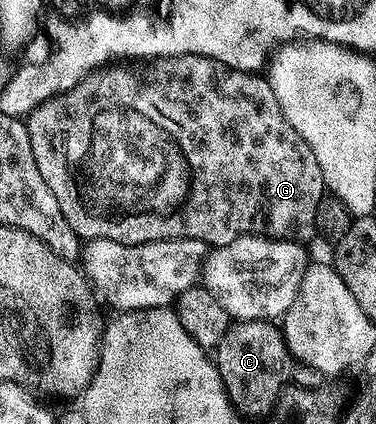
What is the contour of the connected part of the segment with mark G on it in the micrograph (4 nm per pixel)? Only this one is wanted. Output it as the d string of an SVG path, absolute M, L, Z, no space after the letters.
M170 55L168 57L154 57L148 61L138 62L136 65L104 65L84 75L75 86L64 91L62 95L56 95L39 104L36 109L29 112L27 126L31 139L31 153L35 157L35 165L39 165L39 173L43 177L43 181L47 181L47 189L51 189L51 197L55 197L55 201L59 203L59 209L63 213L67 225L71 225L71 229L82 240L106 239L107 241L119 241L127 245L139 245L140 243L150 243L151 241L163 241L164 239L198 239L210 248L214 248L227 245L241 235L264 235L267 239L288 239L291 243L305 245L308 244L307 241L312 235L316 236L318 234L317 206L319 201L326 198L327 195L325 182L323 181L323 169L319 169L319 161L315 161L315 153L311 153L311 145L307 145L307 141L303 141L303 137L299 137L299 133L295 133L291 121L287 121L287 117L271 89L268 78L262 77L260 74L248 71L232 71L227 65L202 55Z

